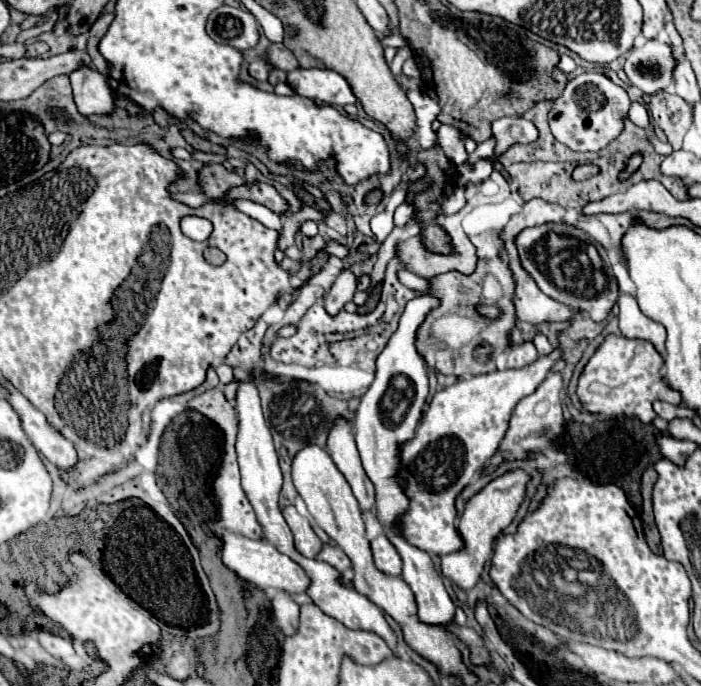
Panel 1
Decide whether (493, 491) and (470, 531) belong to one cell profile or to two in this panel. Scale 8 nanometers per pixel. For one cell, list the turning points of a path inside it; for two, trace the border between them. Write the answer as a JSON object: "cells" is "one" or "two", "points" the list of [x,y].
{"cells":"one","points":[[490,513]]}

